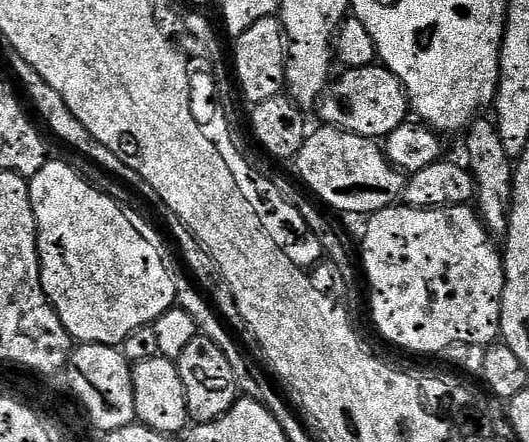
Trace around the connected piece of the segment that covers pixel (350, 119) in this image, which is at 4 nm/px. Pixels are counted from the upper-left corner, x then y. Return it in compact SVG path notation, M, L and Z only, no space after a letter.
M380 63L359 67L346 68L341 78L334 80L325 90L319 102L321 121L326 126L354 133L357 136L372 139L384 139L395 127L399 127L410 116L409 97L399 83L399 79Z

